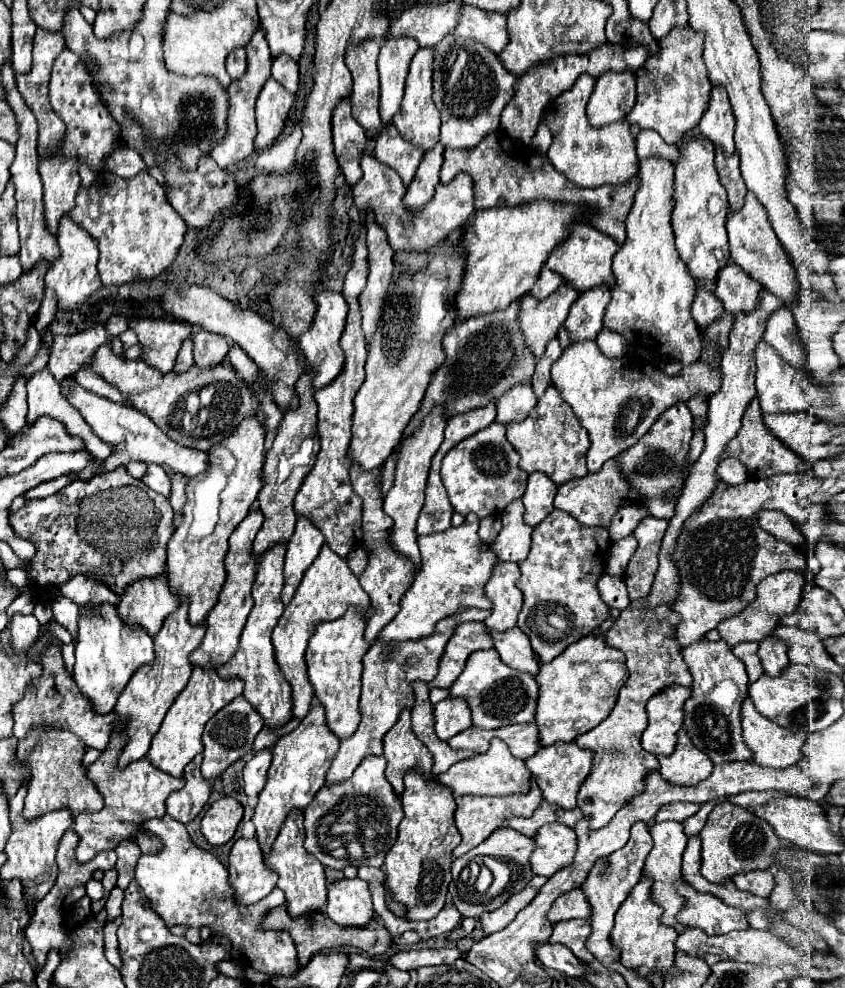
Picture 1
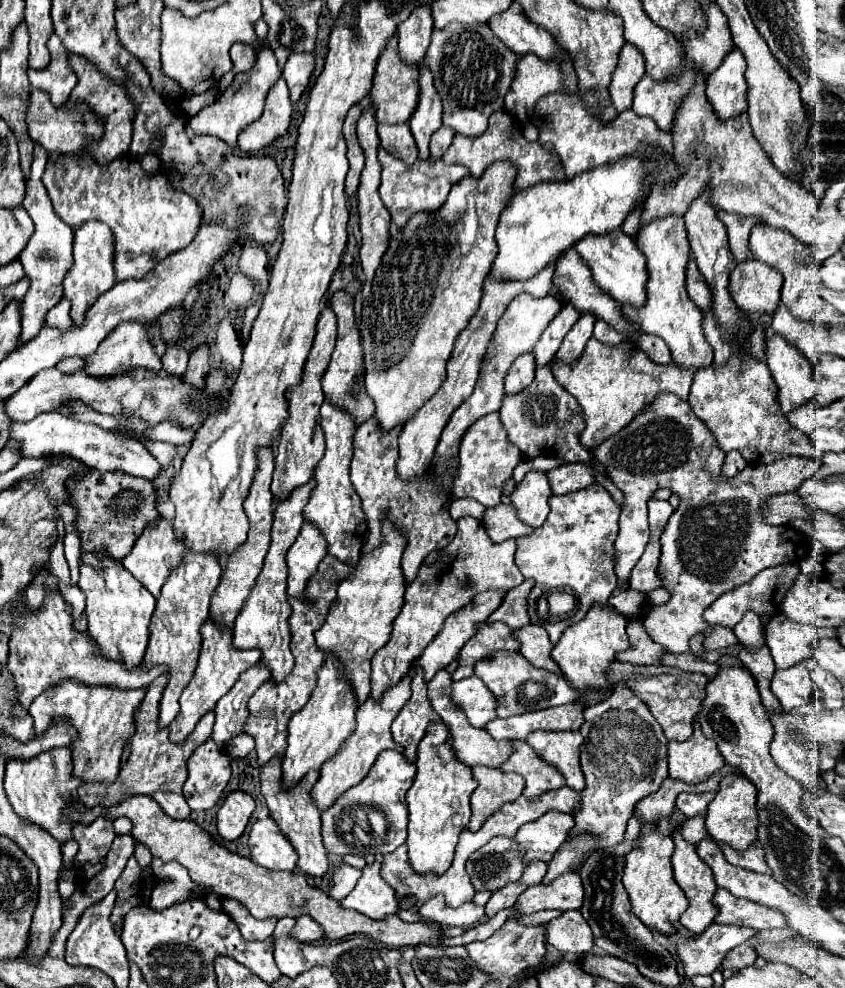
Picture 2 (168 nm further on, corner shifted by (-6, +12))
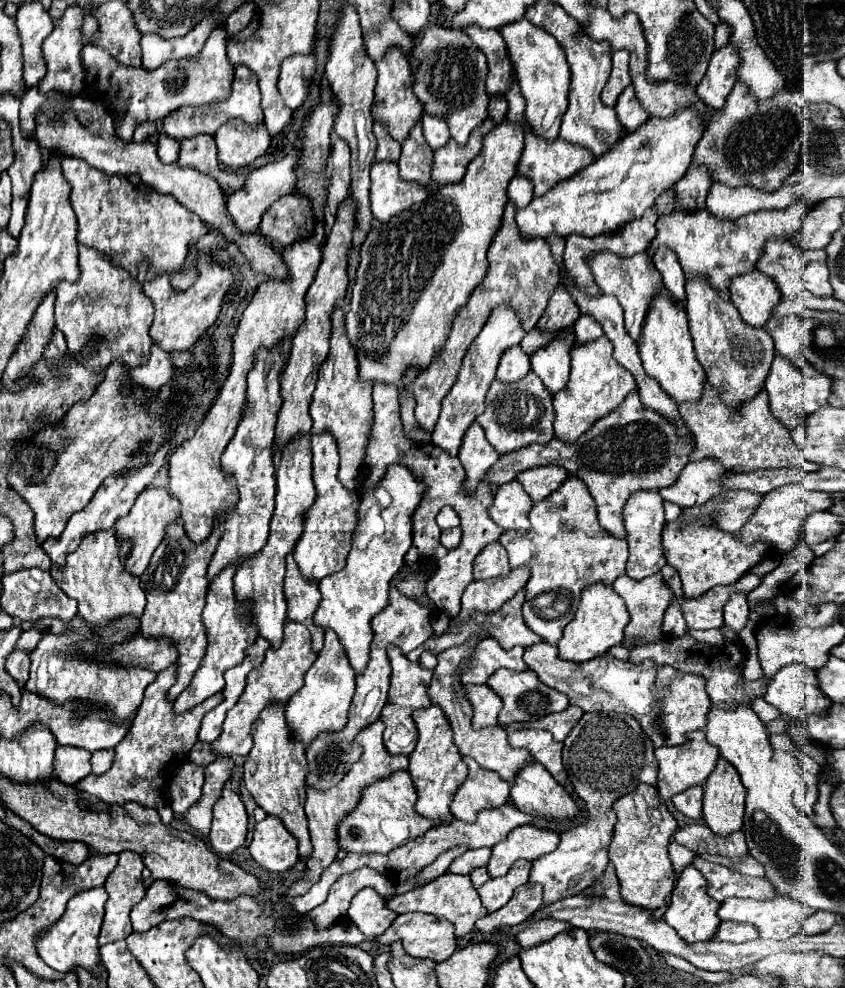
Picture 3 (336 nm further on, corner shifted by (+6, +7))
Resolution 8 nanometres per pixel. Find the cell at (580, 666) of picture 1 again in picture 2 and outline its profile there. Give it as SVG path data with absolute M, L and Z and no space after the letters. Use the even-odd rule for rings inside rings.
M594 606L584 620L578 624L572 624L560 638L560 642L552 650L554 662L560 666L564 678L574 686L574 690L580 692L580 698L576 700L582 706L598 704L600 700L606 700L612 694L612 684L606 676L610 664L614 662L618 652L624 652L630 648L628 634L626 634L626 618L622 614L616 614L608 608Z

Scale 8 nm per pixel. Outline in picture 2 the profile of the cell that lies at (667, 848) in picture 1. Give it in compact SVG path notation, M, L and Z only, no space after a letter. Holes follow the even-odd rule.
M680 828L672 832L672 840L674 840L674 854L672 854L672 868L674 868L674 878L678 882L678 886L682 888L682 892L688 898L688 910L680 916L679 923L692 934L700 934L706 926L710 926L714 922L716 916L716 906L712 904L712 896L716 890L716 882L712 876L712 870L708 868L708 864L704 864L700 860L700 856L696 854L696 846L688 844L682 836L680 836Z

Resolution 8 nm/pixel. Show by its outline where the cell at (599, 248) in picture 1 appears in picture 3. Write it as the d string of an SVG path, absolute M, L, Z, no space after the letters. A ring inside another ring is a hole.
M596 253L590 257L588 261L592 273L594 273L594 279L596 279L596 285L608 293L608 295L614 295L620 305L624 307L624 317L626 317L626 331L628 335L634 339L634 341L640 341L640 333L642 333L642 325L644 325L644 317L648 315L648 309L650 309L650 303L656 299L656 295L664 295L664 297L670 297L674 299L668 289L664 289L664 283L662 283L662 277L660 273L656 273L656 267L650 263L650 257L646 253L638 253L638 255L632 255L632 257L618 257L618 255L612 255L612 253Z

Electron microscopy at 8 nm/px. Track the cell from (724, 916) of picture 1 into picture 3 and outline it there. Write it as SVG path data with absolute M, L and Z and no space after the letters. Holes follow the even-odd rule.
M776 895L772 901L754 901L754 899L726 899L718 911L722 921L742 921L742 923L752 923L758 931L758 939L773 939L772 941L786 941L800 933L802 923L816 913L816 909L808 905L800 905L800 901L792 901L792 897L782 897ZM764 937L764 938L762 938ZM775 939L775 940L774 940Z

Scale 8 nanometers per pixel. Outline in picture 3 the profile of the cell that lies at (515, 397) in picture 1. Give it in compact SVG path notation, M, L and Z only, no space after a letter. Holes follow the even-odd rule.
M514 345L512 349L504 351L504 357L500 359L496 379L500 381L520 381L530 371L530 357L522 351L520 345Z

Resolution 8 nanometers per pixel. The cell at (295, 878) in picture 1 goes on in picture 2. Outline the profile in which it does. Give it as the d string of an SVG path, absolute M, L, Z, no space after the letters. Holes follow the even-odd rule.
M274 758L270 764L266 764L260 770L260 784L262 784L260 792L266 800L270 816L274 818L274 822L280 826L282 834L290 840L290 844L298 852L296 868L308 876L324 876L328 872L328 854L326 854L326 848L324 848L322 836L320 836L320 812L318 812L318 808L312 800L312 794L310 794L312 786L318 780L318 772L308 772L308 776L304 776L304 782L300 782L292 790L282 788L280 774L282 774L280 772L280 758Z

